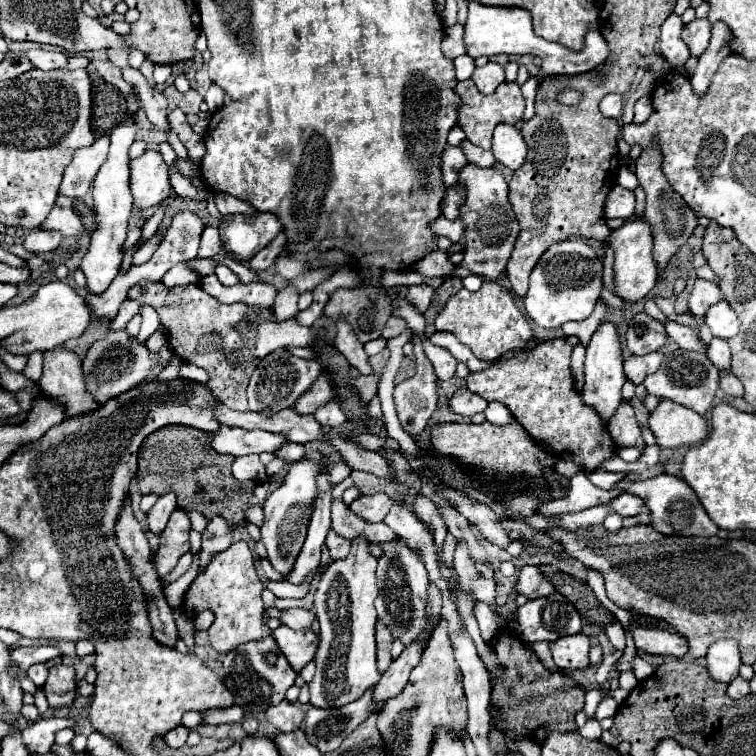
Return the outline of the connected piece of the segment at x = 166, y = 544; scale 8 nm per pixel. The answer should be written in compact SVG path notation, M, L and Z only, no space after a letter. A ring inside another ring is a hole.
M177 509L159 535L159 549L151 557L153 567L159 567L159 579L165 577L165 573L171 573L181 555L189 551L189 529L191 527L185 511Z

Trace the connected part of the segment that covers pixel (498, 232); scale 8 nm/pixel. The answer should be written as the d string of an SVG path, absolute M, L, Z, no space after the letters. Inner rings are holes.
M467 163L459 171L459 179L455 183L455 189L457 189L457 185L463 185L467 189L465 203L459 207L459 219L463 221L463 227L465 227L465 261L461 263L461 267L469 269L475 275L485 275L489 279L497 279L505 271L507 259L513 253L513 245L515 245L515 239L517 239L517 233L519 233L517 217L515 217L515 213L511 209L511 203L509 203L509 185L507 185L507 181L505 181L505 177L499 169L479 167L479 165L473 165L473 163Z

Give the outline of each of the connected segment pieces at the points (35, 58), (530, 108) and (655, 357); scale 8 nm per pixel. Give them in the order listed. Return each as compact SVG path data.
M39 49L39 51L27 51L27 57L33 61L33 65L37 69L43 71L51 71L51 69L59 69L59 67L67 67L67 55L59 53L59 51L51 51L51 49Z
M530 77L521 87L522 96L525 100L523 119L531 119L535 114L535 97L539 82L535 77Z
M649 353L649 355L631 355L629 359L625 359L623 369L627 379L631 379L635 385L643 383L643 379L651 373L655 373L661 365L663 355L661 353Z

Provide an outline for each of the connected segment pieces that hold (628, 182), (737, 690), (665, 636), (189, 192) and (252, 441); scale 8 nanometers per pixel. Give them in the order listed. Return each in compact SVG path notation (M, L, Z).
M621 166L618 173L617 184L621 185L623 188L634 191L639 182L632 172L630 172L626 167Z
M735 677L729 685L727 685L727 695L731 697L731 699L741 699L741 697L745 697L745 695L749 695L751 691L749 691L749 683L743 679L743 677Z
M637 627L633 631L635 647L651 655L673 655L683 657L689 651L689 643L675 631L663 631L653 627Z
M175 165L175 169L171 169L171 185L173 185L173 189L179 197L189 197L189 199L195 199L195 201L203 201L209 195L209 191L197 191L191 185L191 181L179 171L177 165Z
M221 425L221 429L213 435L213 449L217 453L229 453L233 457L277 451L285 443L289 443L285 433L271 433L261 429L247 431L247 429L227 427L227 425Z

